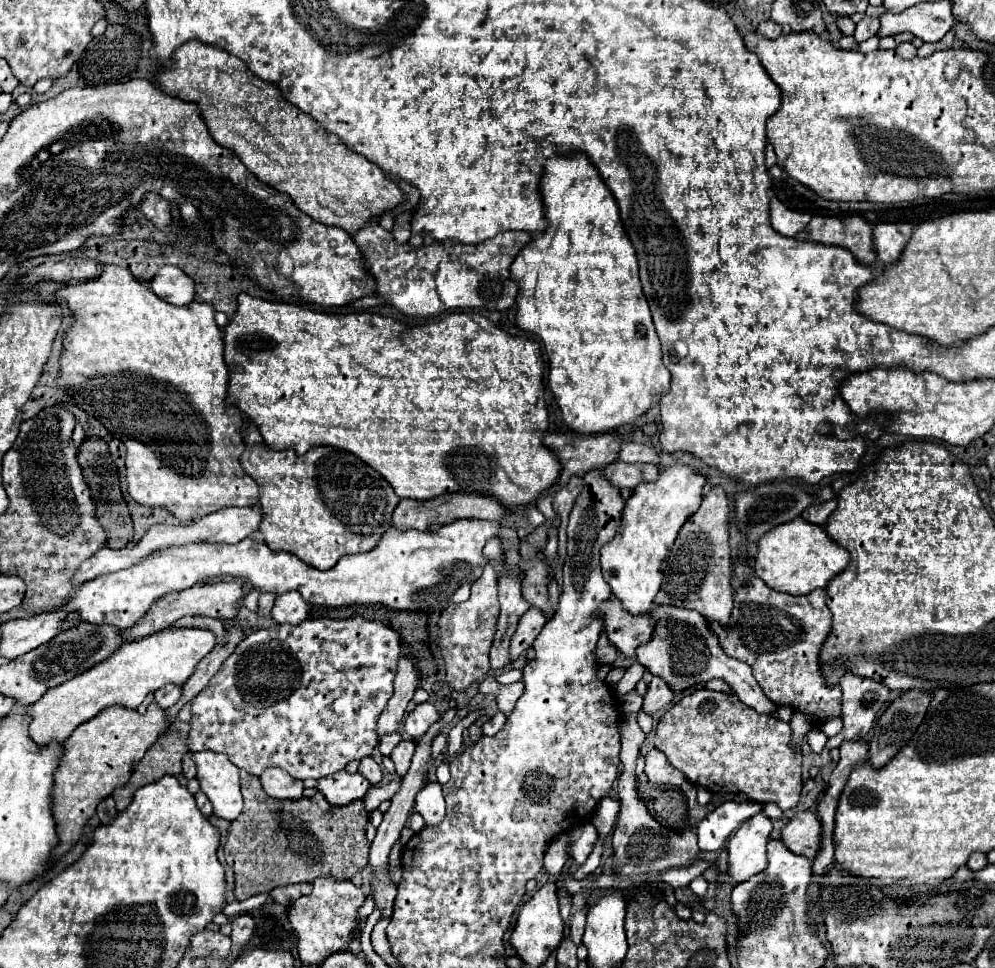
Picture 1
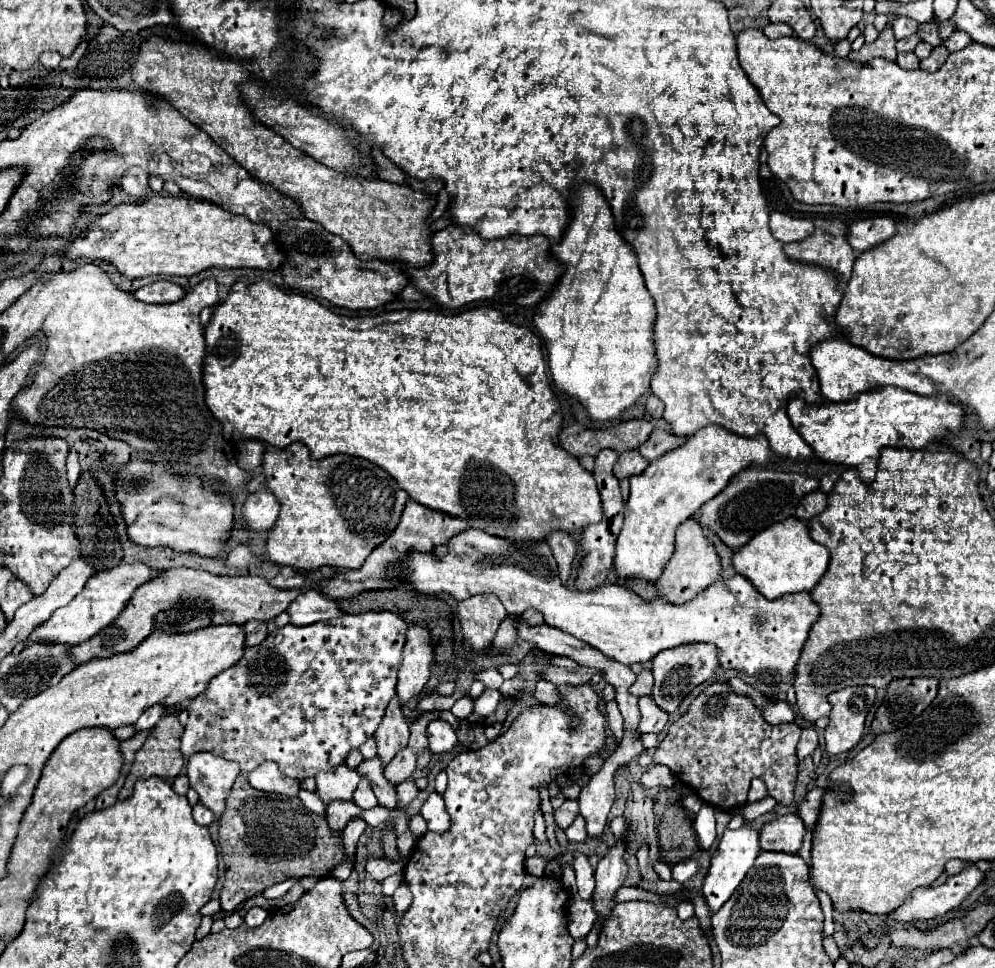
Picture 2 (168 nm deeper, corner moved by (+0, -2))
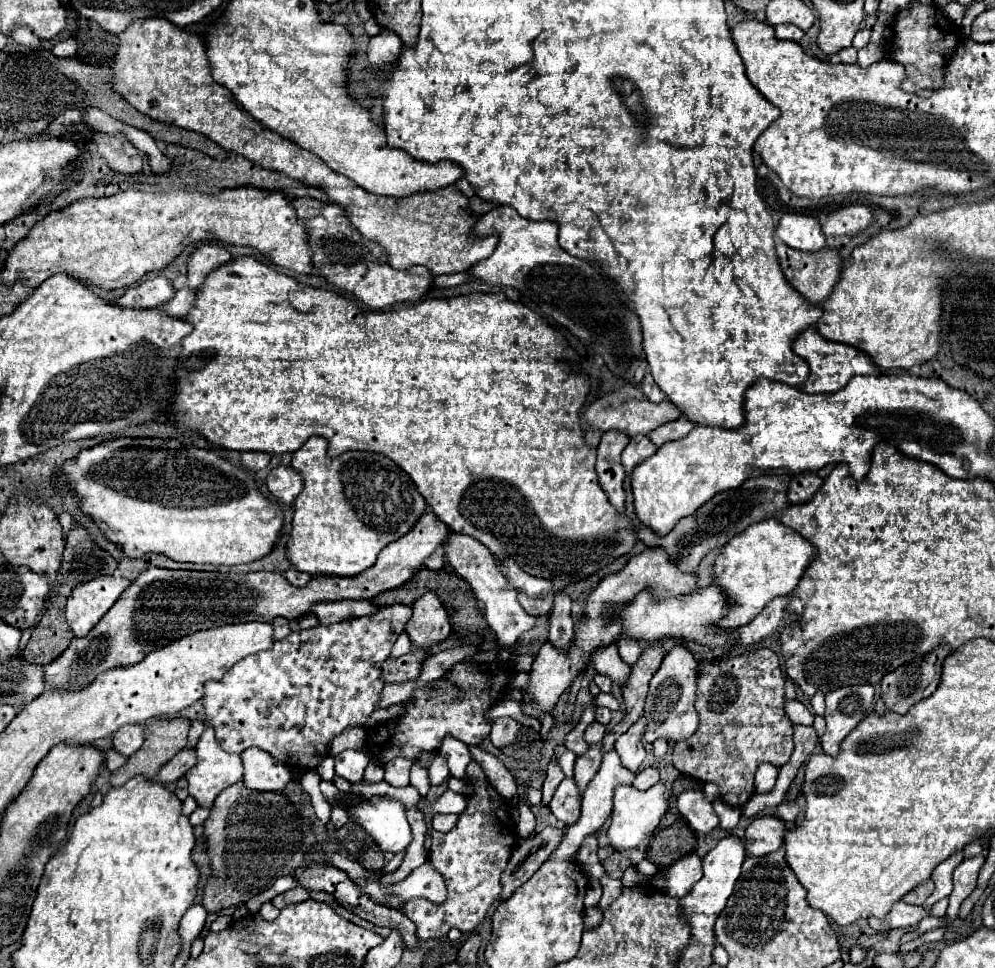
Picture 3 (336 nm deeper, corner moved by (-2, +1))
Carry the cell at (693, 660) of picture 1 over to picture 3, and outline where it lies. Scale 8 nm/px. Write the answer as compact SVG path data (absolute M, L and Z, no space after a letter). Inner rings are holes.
M675 645L665 657L661 667L651 679L651 689L645 701L645 717L649 721L645 731L645 741L653 743L657 737L665 737L671 741L681 741L691 737L697 731L699 719L695 713L695 689L697 689L697 659L685 645Z

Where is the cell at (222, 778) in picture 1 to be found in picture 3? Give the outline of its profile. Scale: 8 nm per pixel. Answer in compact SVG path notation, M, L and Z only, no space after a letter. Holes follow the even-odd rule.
M205 729L197 743L197 765L185 775L189 783L189 795L195 797L199 807L211 807L217 795L229 785L241 781L241 757L223 751L215 741L213 729Z

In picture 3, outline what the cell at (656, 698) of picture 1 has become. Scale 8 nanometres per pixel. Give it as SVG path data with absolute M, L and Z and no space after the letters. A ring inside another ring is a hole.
M641 715L631 727L627 733L623 733L617 743L615 743L615 751L619 753L621 757L621 763L629 769L629 771L637 771L639 765L643 763L645 759L645 747L641 743L643 739L643 733L647 729L647 721L645 721L645 715Z

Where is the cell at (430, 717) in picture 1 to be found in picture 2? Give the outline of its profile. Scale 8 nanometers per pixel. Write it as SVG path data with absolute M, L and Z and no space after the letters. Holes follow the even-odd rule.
M433 720L427 726L427 734L429 734L429 748L437 756L451 754L451 750L459 744L455 730L445 720Z

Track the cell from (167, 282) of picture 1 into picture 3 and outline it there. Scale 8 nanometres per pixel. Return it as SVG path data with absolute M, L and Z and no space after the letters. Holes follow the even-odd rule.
M153 277L137 287L131 287L125 295L115 299L115 305L119 307L131 307L131 309L147 309L147 307L159 307L169 303L175 297L175 289L169 279L165 277Z

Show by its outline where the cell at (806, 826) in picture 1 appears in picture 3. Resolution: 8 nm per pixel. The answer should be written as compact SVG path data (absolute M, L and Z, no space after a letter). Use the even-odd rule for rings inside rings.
M763 815L757 817L745 833L745 849L749 851L749 855L761 857L767 855L771 851L777 851L783 847L785 841L785 833L787 833L787 825L785 821L781 821L779 817L773 815Z

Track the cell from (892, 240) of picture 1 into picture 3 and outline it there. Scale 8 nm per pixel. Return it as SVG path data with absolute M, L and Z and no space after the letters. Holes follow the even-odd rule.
M849 205L829 213L827 221L823 223L825 235L847 235L853 237L865 231L875 221L873 213L865 205Z

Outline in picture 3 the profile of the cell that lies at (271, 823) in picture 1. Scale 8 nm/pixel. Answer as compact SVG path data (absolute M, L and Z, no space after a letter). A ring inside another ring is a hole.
M243 781L225 789L205 821L213 875L205 885L203 905L209 913L247 903L257 893L269 889L279 877L291 875L309 847L317 845L315 825L309 823L281 793L253 791Z

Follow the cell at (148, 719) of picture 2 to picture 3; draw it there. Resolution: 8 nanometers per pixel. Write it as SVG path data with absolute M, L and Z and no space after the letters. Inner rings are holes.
M125 725L113 735L113 747L125 757L131 757L143 745L143 739L145 739L143 725Z

